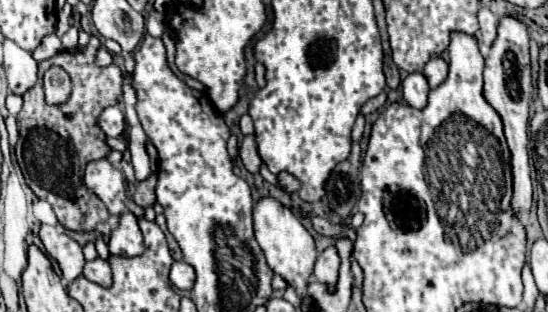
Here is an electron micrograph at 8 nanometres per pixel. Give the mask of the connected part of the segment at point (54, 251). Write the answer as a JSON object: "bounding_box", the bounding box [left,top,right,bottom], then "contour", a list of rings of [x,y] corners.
{"bounding_box":[40,225,84,283],"contour":[[[42,225],[40,227],[40,241],[46,249],[46,253],[58,261],[64,279],[68,279],[70,283],[82,275],[84,269],[84,255],[82,255],[82,247],[64,233],[64,229],[60,227],[52,227],[52,225]]]}

